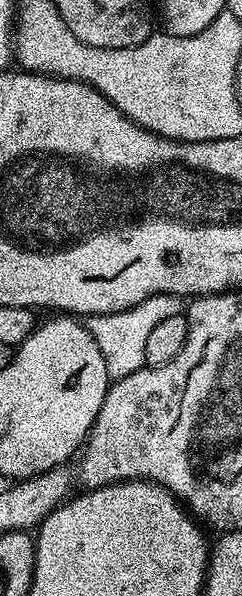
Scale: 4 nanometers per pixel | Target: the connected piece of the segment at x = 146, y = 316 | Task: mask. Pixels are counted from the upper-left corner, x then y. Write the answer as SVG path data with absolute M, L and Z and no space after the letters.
M154 294L138 306L130 306L114 314L98 314L87 317L86 323L94 342L98 342L98 350L102 350L102 359L106 362L106 370L112 380L126 378L126 374L134 374L138 369L147 365L146 342L153 333L154 326L166 318L181 314L185 311L186 304L181 297L174 294Z

